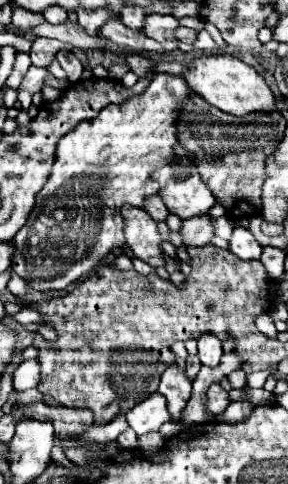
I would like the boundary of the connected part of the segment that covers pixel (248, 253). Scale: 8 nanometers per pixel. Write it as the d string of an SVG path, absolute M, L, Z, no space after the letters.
M235 226L233 236L229 240L229 252L233 252L241 260L257 260L263 252L263 246L255 240L255 236L247 228Z

